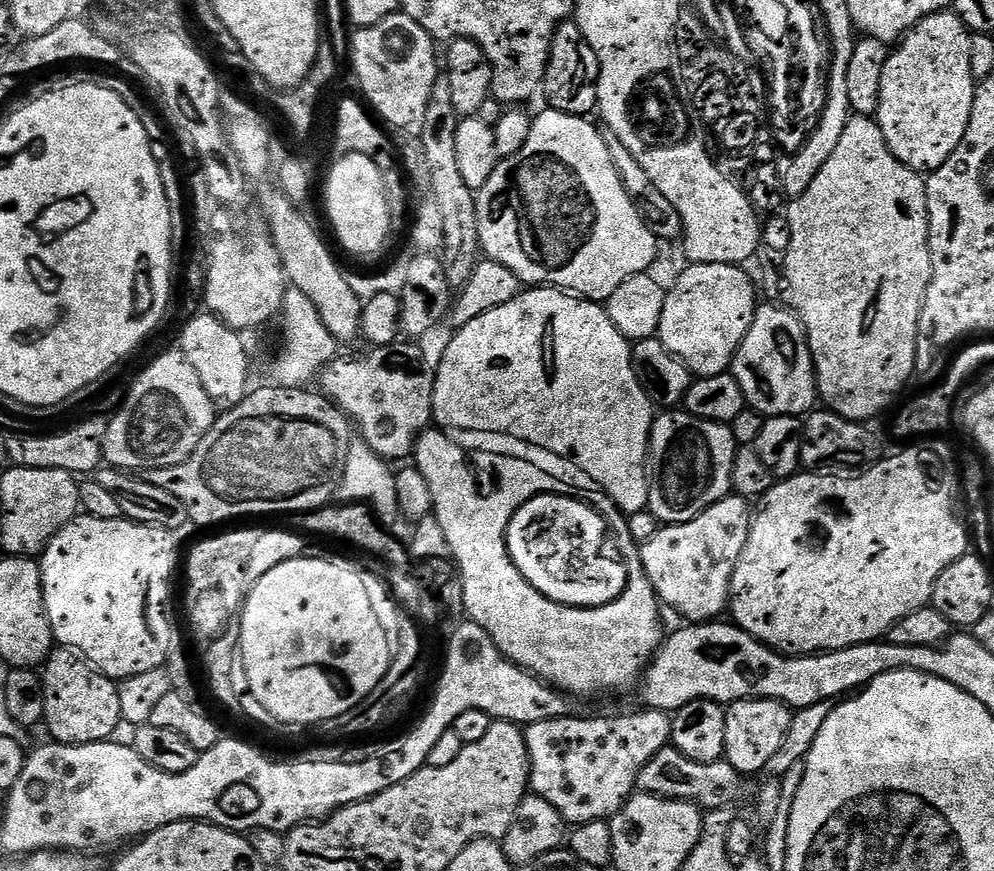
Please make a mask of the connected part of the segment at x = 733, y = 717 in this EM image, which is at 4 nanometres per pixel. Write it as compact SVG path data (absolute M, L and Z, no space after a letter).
M749 698L746 700L736 700L727 705L726 708L726 751L724 760L727 767L736 772L764 772L768 767L770 758L782 750L782 742L786 742L786 730L790 730L790 722L794 715L793 709L787 704L778 700L762 700L759 698Z

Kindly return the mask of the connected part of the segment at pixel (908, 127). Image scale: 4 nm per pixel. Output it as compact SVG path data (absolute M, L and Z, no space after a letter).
M945 10L922 18L908 31L907 36L903 37L902 42L897 43L891 49L886 66L882 70L882 94L878 98L878 110L874 119L876 125L882 130L882 138L886 138L886 146L890 146L890 154L894 154L894 158L898 158L898 162L902 162L910 170L921 174L931 174L939 170L948 161L950 154L954 154L954 150L958 150L958 146L966 134L966 126L970 126L970 114L974 110L974 98L978 87L978 81L976 81L974 74L970 70L972 37L973 33L963 24L956 13L952 10Z

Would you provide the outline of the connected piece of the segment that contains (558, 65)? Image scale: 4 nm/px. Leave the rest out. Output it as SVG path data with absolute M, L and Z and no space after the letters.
M574 22L561 24L552 39L548 69L542 85L542 96L548 99L547 107L571 116L587 117L589 114L595 113L599 77L600 63L594 50L590 50L590 42L586 42L582 30Z

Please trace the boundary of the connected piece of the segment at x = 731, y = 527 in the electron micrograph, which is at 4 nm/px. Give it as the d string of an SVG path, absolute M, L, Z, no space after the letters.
M729 494L723 500L714 502L698 518L694 518L685 524L669 524L661 527L650 542L640 545L640 557L642 566L654 586L657 597L665 605L668 604L680 616L685 616L688 622L712 622L725 615L730 604L732 594L732 575L736 569L736 563L744 552L744 544L752 529L752 518L754 515L749 501L743 496Z

